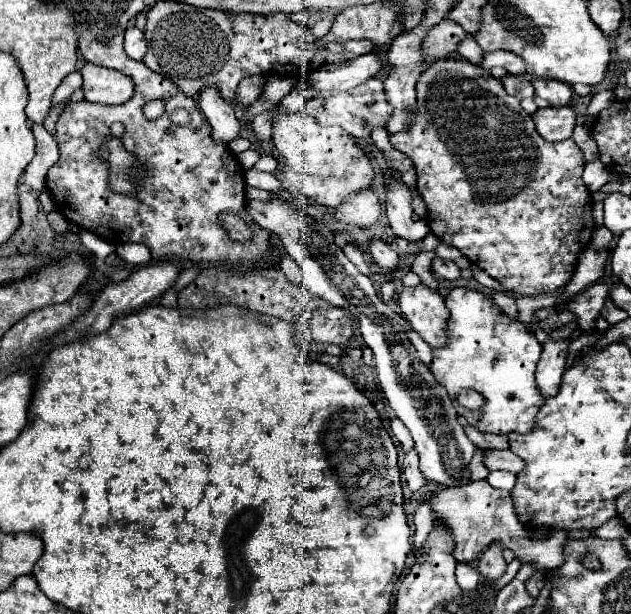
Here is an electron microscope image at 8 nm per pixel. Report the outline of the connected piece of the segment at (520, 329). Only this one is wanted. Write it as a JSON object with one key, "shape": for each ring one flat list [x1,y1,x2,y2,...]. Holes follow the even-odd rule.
{"shape":[[454,288,446,296,450,312,446,322,446,344,432,350,430,370,452,398,456,412,480,432,490,434,530,434,536,428,536,414,544,404,544,396,536,384,536,366,542,346,534,332,522,320,506,316,496,302,476,290],[464,388,476,390,484,396,484,406,468,410,456,402,456,394]]}

